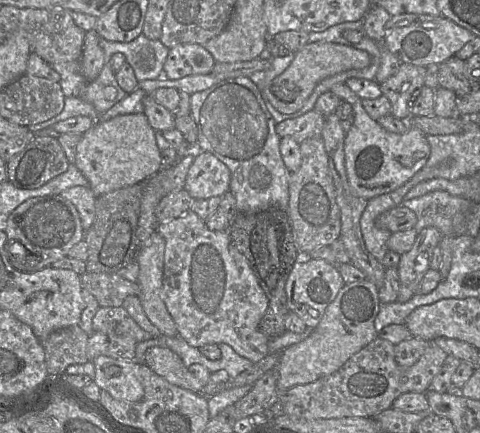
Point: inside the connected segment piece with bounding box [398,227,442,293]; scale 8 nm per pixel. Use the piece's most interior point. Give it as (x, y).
(413, 265)

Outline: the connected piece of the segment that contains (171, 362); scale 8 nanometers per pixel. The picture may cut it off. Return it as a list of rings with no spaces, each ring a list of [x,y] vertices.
[[[156,346],[148,349],[145,353],[145,364],[172,385],[185,390],[201,393],[205,386],[189,373],[181,358],[167,347]]]

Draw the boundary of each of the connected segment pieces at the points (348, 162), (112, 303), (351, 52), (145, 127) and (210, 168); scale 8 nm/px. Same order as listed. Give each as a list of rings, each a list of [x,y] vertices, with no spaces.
[[[346,83],[336,84],[330,91],[353,107],[353,123],[345,137],[344,155],[348,183],[355,196],[369,200],[390,193],[425,166],[430,156],[430,145],[427,135],[420,129],[410,127],[403,134],[389,132],[368,115],[362,99]]]
[[[92,273],[81,275],[82,288],[88,290],[100,307],[121,307],[128,296],[139,296],[140,287],[116,273]]]
[[[332,42],[307,43],[295,53],[290,66],[275,77],[269,86],[264,88],[264,99],[283,114],[291,114],[303,107],[319,82],[352,69],[363,69],[371,63],[371,56],[364,50]]]
[[[144,113],[118,115],[105,122],[95,122],[77,145],[75,166],[86,177],[96,197],[143,183],[162,167],[155,130]]]
[[[193,146],[194,161],[191,164],[184,189],[194,199],[222,197],[230,189],[229,168],[210,152]]]

